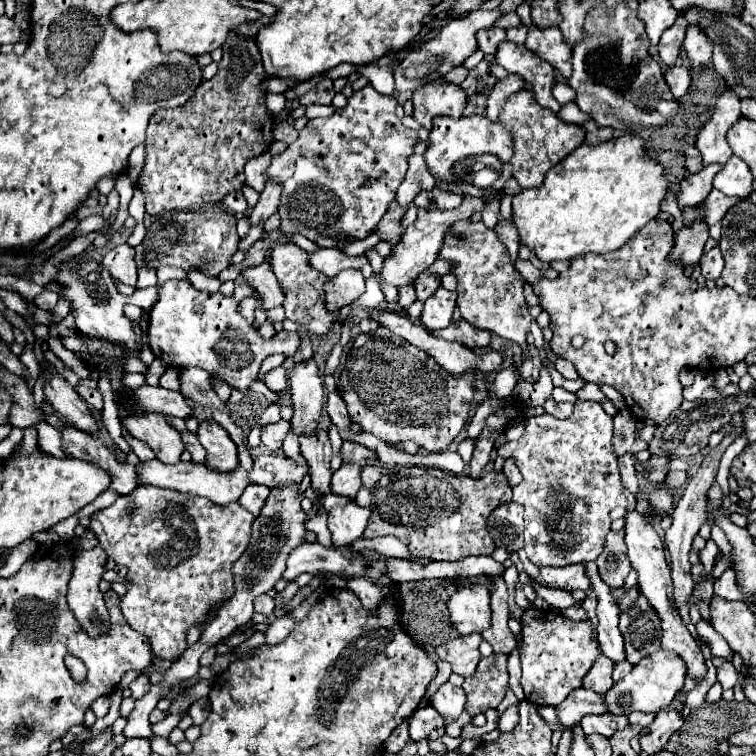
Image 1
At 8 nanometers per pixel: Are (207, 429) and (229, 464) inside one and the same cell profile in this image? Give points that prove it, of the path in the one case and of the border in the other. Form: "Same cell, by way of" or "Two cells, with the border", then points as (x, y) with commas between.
Same cell, by way of (225, 443)

